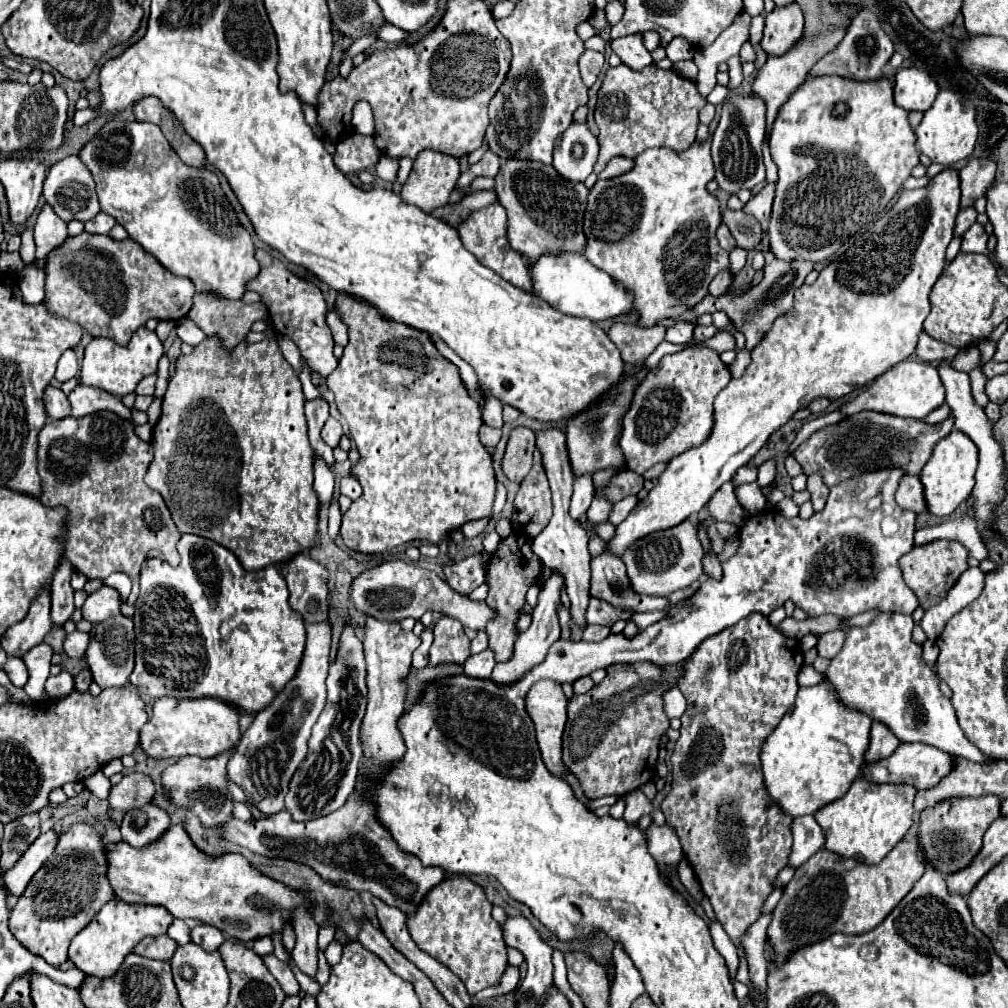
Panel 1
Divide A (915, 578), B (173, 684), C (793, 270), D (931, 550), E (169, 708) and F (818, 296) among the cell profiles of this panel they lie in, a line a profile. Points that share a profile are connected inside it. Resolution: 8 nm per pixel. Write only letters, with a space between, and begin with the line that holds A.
A D
B
C
E
F

